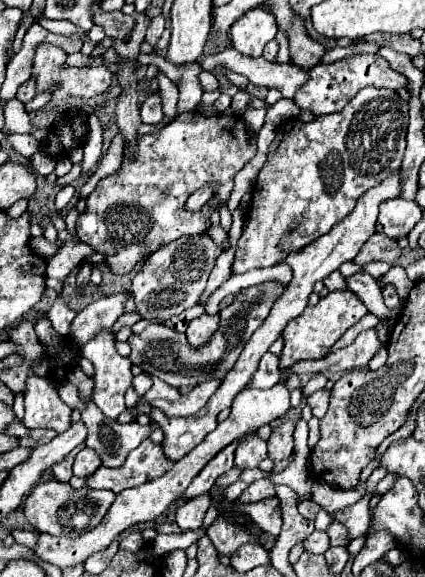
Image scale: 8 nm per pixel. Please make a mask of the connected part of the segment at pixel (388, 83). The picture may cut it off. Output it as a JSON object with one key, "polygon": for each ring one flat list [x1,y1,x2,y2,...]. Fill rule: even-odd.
{"polygon":[[361,54,361,56,349,56,345,60,337,60,333,64,319,64,311,70,311,78,301,86,301,90,295,94,295,104,303,110,313,112,313,116,325,116,325,114,333,114,339,112,341,108,345,108,349,104,349,100,367,86,375,86,375,88,389,88,389,90,401,90,407,88,407,80,403,74,389,70,389,64,385,62,385,58,381,58,379,54]]}

